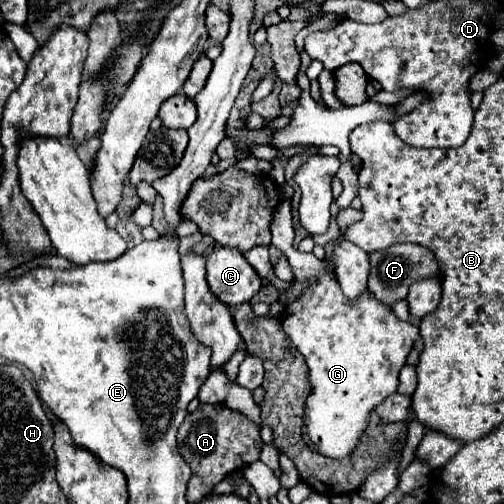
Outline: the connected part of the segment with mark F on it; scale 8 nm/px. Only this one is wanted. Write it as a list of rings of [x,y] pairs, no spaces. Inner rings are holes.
[[[393,244],[391,248],[379,250],[369,254],[369,262],[371,262],[371,270],[369,270],[369,290],[383,300],[385,304],[393,306],[397,300],[407,296],[407,288],[419,280],[419,278],[427,278],[427,276],[437,276],[439,274],[439,266],[435,256],[419,246],[419,244]]]

